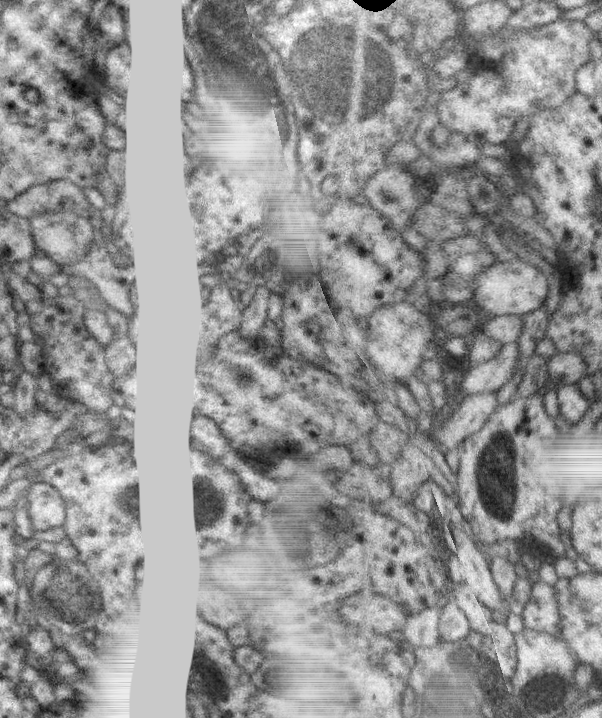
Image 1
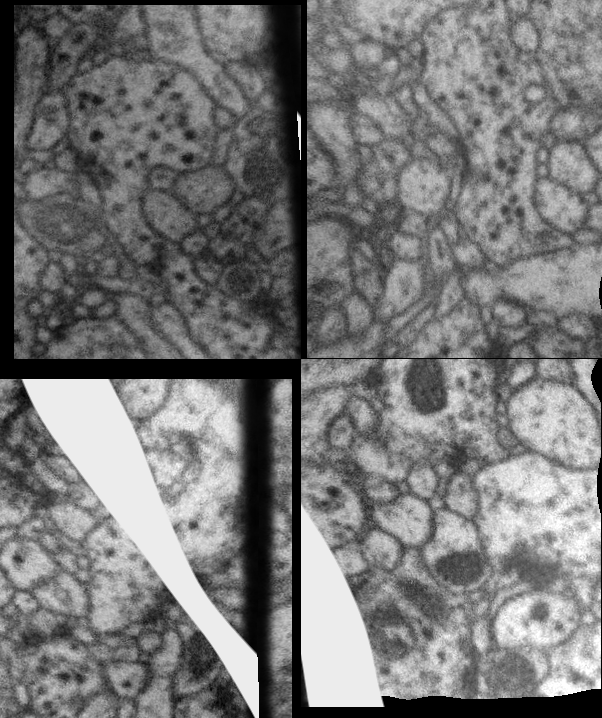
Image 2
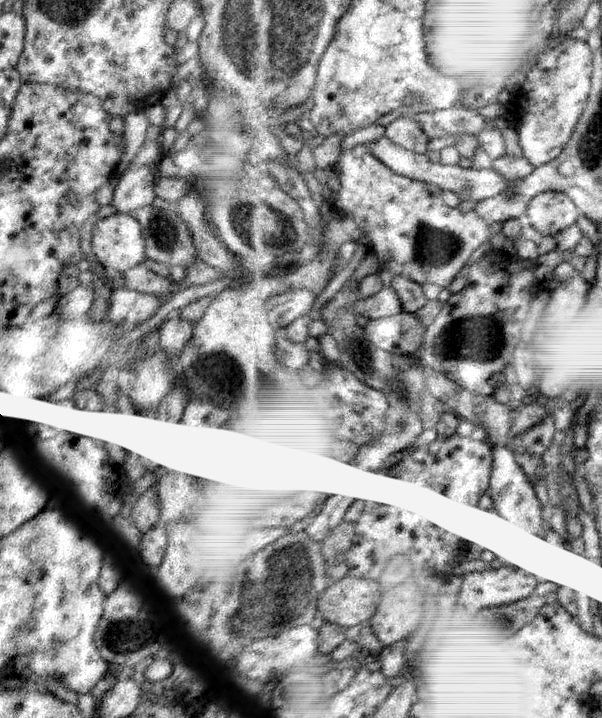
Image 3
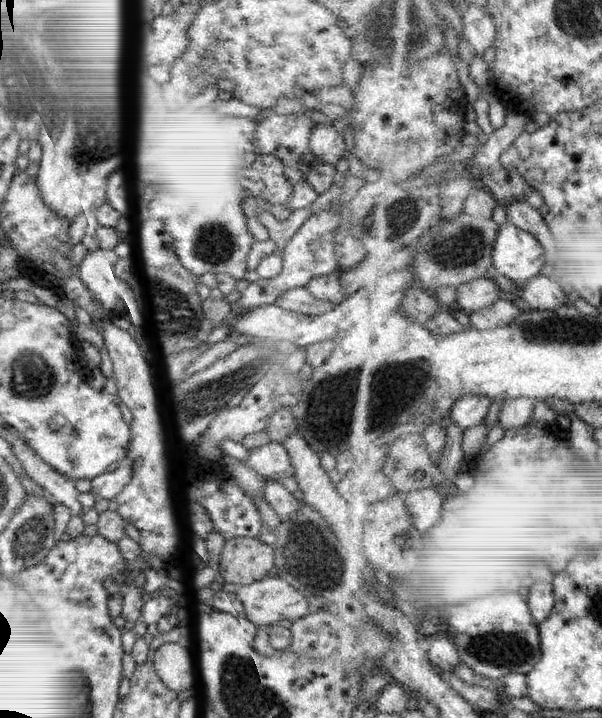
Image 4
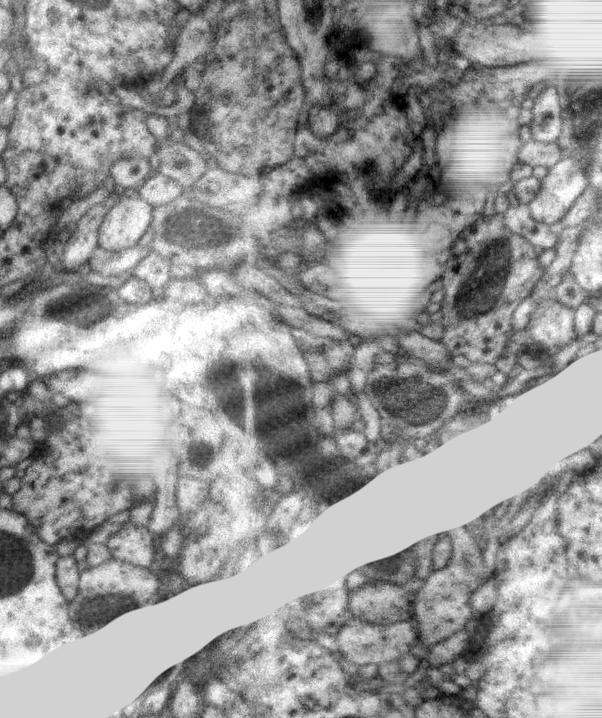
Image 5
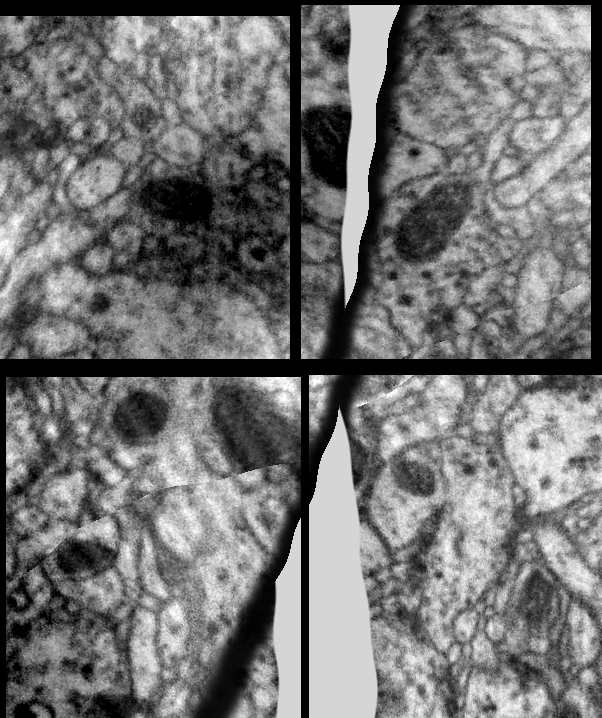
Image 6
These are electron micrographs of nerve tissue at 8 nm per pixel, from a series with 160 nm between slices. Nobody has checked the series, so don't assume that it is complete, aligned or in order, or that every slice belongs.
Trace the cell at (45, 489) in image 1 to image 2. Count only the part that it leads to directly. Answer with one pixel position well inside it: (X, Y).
(48, 125)

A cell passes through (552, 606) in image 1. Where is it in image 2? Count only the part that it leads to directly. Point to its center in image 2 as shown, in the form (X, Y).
(461, 497)

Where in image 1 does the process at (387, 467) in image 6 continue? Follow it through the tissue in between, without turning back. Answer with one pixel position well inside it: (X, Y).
(219, 609)

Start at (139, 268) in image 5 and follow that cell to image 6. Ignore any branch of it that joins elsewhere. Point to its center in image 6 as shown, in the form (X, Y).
(125, 236)

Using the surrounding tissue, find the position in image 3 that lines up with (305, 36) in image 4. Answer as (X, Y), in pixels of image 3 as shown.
(345, 37)

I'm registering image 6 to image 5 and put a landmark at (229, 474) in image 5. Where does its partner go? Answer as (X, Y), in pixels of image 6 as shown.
(169, 442)

